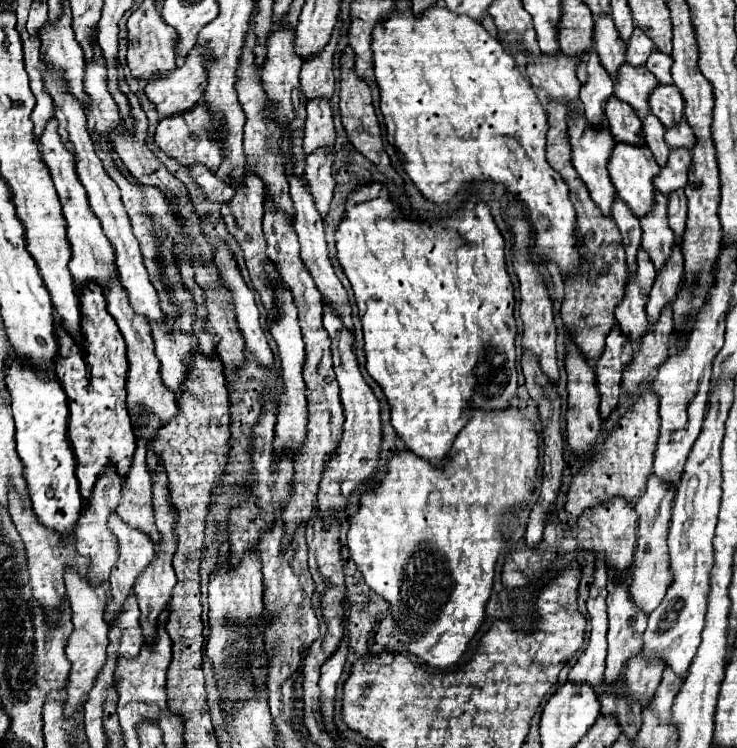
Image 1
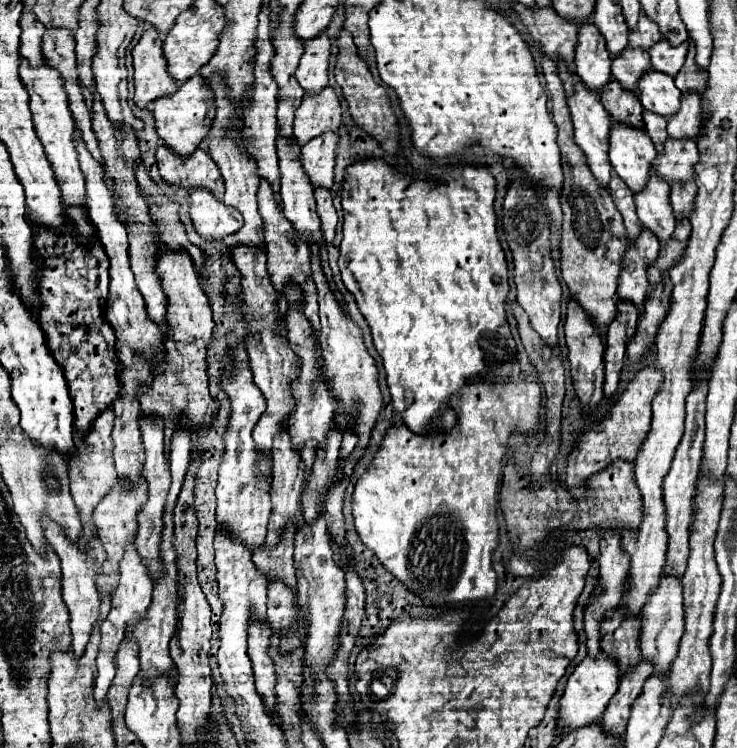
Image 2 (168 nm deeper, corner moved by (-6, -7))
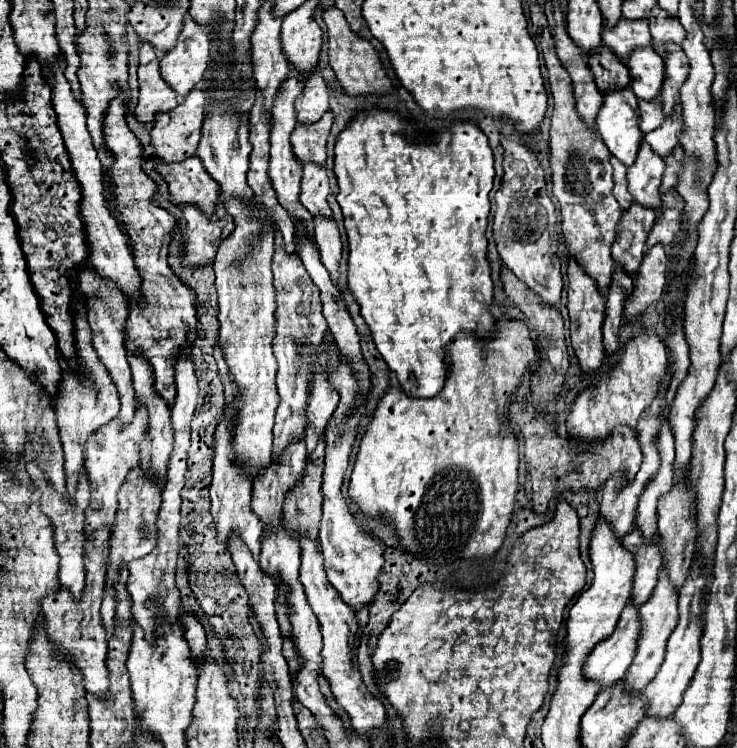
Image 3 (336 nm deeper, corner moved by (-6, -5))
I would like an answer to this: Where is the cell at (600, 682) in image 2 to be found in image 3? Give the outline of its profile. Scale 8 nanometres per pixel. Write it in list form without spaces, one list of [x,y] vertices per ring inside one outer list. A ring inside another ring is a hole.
[[[625,606],[615,632],[595,646],[585,662],[585,676],[609,688],[617,684],[629,662],[633,662],[633,650],[637,650],[637,630],[641,630],[641,618],[637,618],[637,606]]]

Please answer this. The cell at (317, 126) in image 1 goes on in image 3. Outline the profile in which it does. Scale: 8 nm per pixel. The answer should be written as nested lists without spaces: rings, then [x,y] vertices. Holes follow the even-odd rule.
[[[305,164],[303,166],[303,180],[301,180],[301,204],[315,216],[321,214],[323,218],[333,218],[333,212],[327,204],[329,196],[329,180],[323,166]]]

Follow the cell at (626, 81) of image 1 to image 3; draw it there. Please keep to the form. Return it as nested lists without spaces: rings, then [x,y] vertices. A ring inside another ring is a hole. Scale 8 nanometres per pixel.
[[[621,18],[611,28],[603,26],[601,36],[603,36],[603,44],[607,44],[621,60],[627,60],[629,54],[633,52],[633,48],[651,44],[651,34],[649,34],[647,20],[629,22],[629,20]]]

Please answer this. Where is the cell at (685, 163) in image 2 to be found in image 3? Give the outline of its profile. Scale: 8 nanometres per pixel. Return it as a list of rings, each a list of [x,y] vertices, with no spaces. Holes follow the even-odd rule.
[[[677,106],[677,110],[673,110],[673,114],[669,118],[665,118],[665,122],[657,130],[645,134],[645,140],[649,142],[653,152],[657,152],[659,156],[669,156],[673,152],[673,148],[679,144],[681,128],[683,128],[681,106]]]

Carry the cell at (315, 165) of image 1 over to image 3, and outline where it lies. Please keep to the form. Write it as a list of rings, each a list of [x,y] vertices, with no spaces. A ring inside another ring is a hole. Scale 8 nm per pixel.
[[[315,216],[315,244],[323,266],[327,268],[333,284],[339,282],[339,260],[341,260],[341,238],[335,220]]]

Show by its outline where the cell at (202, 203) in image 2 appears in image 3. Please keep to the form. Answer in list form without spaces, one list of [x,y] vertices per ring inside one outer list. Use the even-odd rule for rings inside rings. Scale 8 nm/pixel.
[[[183,206],[185,216],[185,240],[183,240],[183,260],[185,268],[201,268],[213,262],[221,232],[227,224],[227,218],[207,218],[197,206]]]

